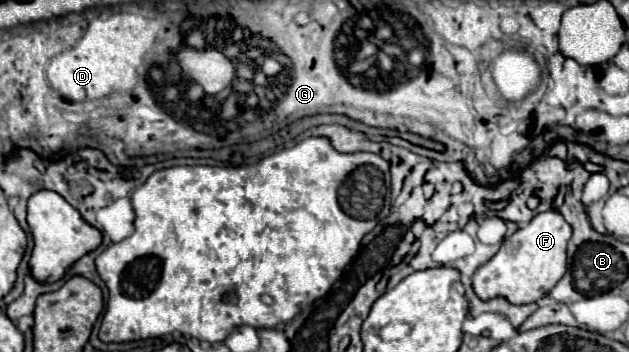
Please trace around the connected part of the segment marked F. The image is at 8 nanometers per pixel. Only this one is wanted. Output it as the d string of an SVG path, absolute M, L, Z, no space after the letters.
M558 211L538 213L530 223L520 225L514 235L504 239L500 251L474 273L472 285L476 295L482 301L504 297L512 305L540 301L544 295L550 293L550 289L556 287L556 283L564 277L568 269L566 245L570 237L572 227L562 219Z

